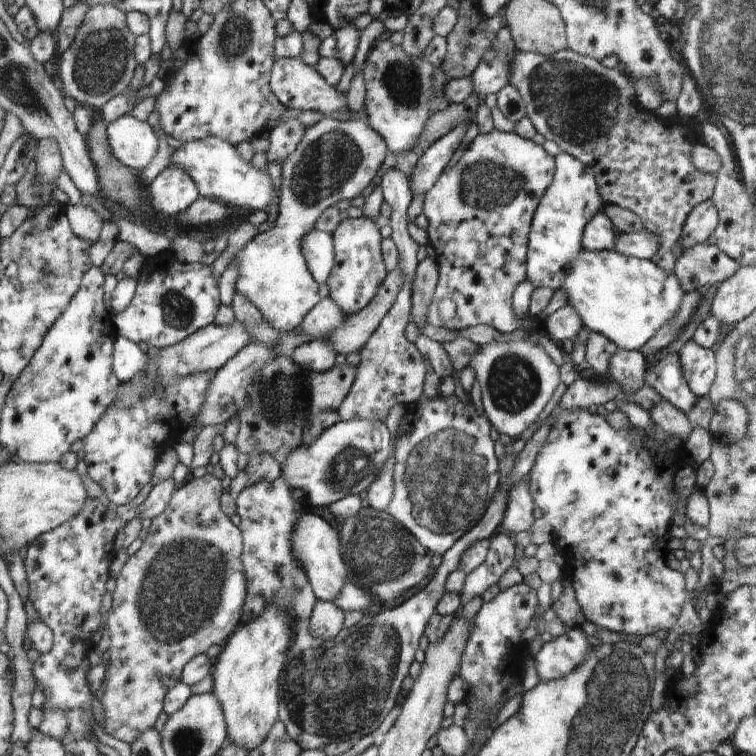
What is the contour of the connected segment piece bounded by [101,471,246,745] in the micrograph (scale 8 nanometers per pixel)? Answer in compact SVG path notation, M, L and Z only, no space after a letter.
M209 471L200 478L184 482L174 494L168 510L152 522L142 548L128 559L116 579L113 605L104 622L112 644L110 668L101 699L106 722L103 729L106 734L131 745L156 726L165 711L166 696L180 684L188 662L210 646L222 644L240 622L246 596L246 578L240 558L242 533L220 510L220 481Z

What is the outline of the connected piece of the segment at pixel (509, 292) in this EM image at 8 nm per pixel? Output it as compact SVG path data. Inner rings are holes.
M494 128L492 132L488 134L478 134L472 141L470 147L467 148L465 155L462 156L454 166L447 166L444 172L436 180L436 184L425 193L423 213L428 219L428 240L430 246L434 248L436 255L435 259L439 266L439 280L436 285L434 296L432 297L430 308L428 308L428 324L432 326L443 326L448 330L464 330L464 328L470 328L470 326L476 326L477 324L488 324L496 328L498 332L514 332L518 328L527 328L529 326L529 318L526 316L518 318L514 309L514 294L515 290L519 288L524 281L527 280L527 250L530 248L530 232L531 221L534 220L535 212L538 209L540 199L544 196L544 192L548 190L548 186L552 184L554 178L555 160L554 156L546 154L542 145L534 144L532 139L522 138L516 132L505 133L501 130ZM444 298L450 298L454 304L456 304L456 314L450 320L442 320L440 312L438 311L438 303Z

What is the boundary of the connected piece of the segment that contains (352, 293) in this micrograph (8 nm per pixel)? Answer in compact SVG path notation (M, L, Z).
M367 217L346 219L333 232L334 266L328 276L327 285L330 298L340 306L345 315L359 313L366 308L383 284L387 276L386 262L382 262L383 249L380 232Z

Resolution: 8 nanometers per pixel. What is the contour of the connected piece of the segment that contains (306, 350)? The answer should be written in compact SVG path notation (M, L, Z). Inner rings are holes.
M325 338L298 343L291 357L298 365L304 366L307 372L326 372L336 364L336 351L332 350L331 342Z

